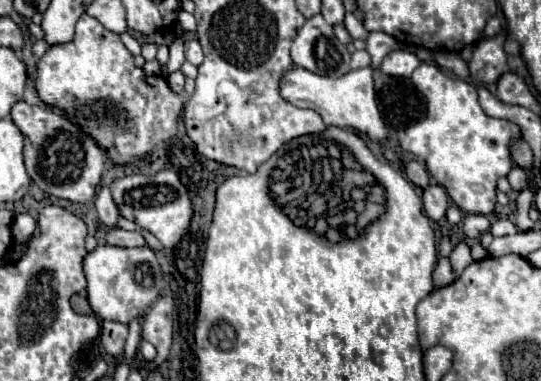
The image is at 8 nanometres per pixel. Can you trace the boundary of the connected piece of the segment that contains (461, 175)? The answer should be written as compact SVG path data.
M423 62L411 78L427 98L427 116L405 130L399 140L403 150L425 160L431 176L447 190L463 212L491 214L497 204L495 182L513 168L507 144L513 136L519 136L519 126L509 120L487 116L479 106L477 86L447 74L435 64Z

